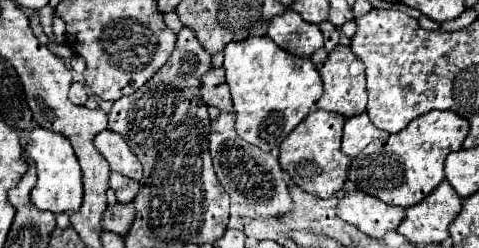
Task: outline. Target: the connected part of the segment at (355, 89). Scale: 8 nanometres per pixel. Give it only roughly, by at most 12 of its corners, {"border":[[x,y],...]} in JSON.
{"border":[[337,45],[319,65],[319,109],[353,117],[365,111],[365,67]]}

